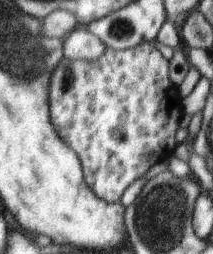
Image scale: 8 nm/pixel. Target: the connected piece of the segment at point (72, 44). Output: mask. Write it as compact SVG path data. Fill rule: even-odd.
M76 28L64 39L68 60L98 60L107 45L86 28Z

